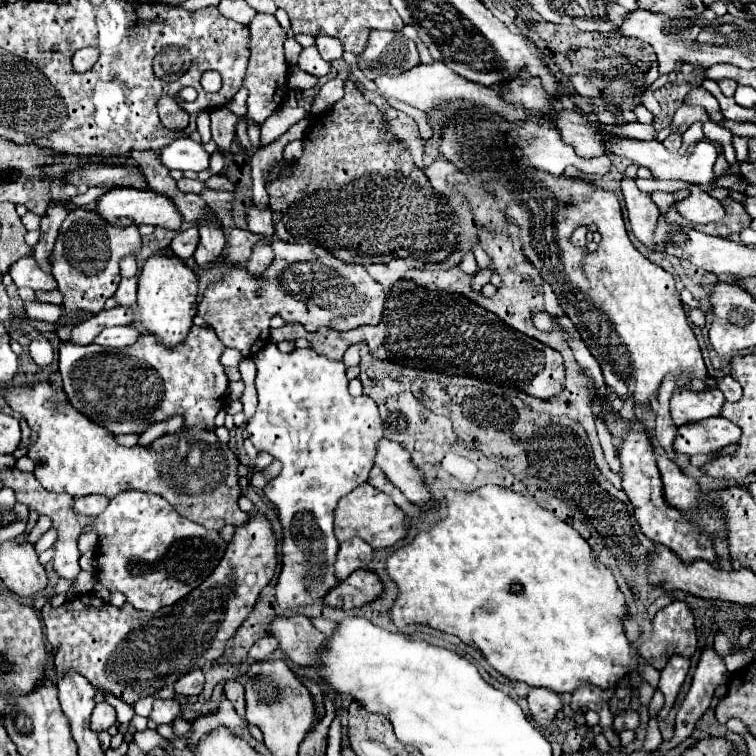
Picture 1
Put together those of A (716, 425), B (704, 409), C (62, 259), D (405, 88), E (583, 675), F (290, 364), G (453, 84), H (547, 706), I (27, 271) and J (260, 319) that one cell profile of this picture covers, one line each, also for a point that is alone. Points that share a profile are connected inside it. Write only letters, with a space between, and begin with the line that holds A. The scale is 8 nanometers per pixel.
A
B
C
D G
E
F
H
I
J

